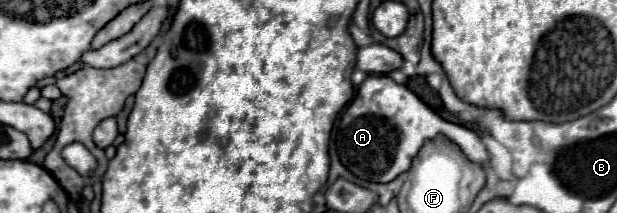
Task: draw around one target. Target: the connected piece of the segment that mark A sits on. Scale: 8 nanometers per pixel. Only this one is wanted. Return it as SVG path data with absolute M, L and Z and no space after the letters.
M368 75L360 83L354 101L342 113L338 125L338 155L356 177L388 183L410 169L412 159L418 155L426 139L436 139L440 133L456 143L472 163L482 167L488 165L490 153L474 131L444 121L406 85L398 85L388 75Z

